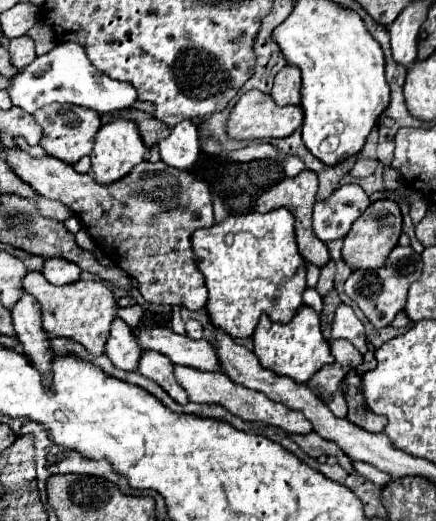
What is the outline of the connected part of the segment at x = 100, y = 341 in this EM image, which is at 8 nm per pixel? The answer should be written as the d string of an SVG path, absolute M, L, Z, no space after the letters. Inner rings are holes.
M28 273L24 277L24 291L34 295L42 305L42 323L50 337L66 337L80 345L92 355L104 355L106 341L110 337L110 325L116 319L118 303L112 289L102 281L78 281L78 285L54 287L42 273Z

